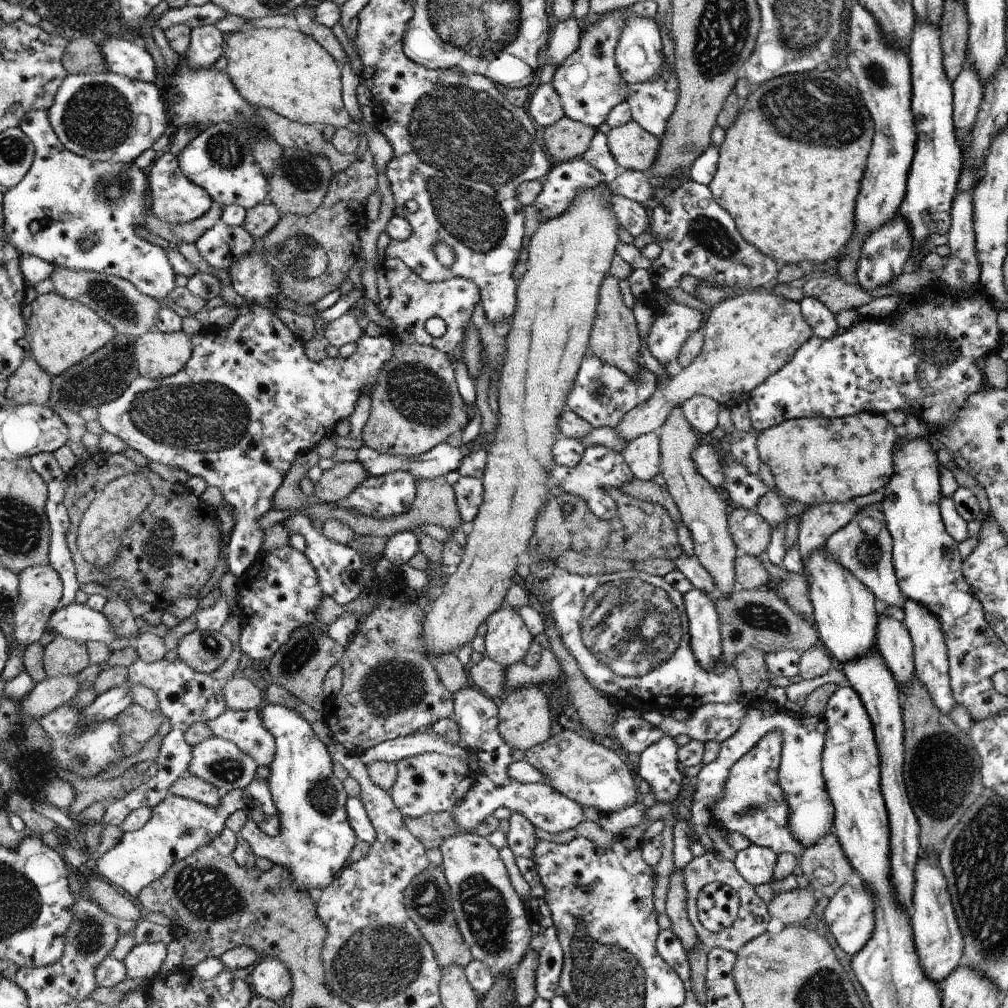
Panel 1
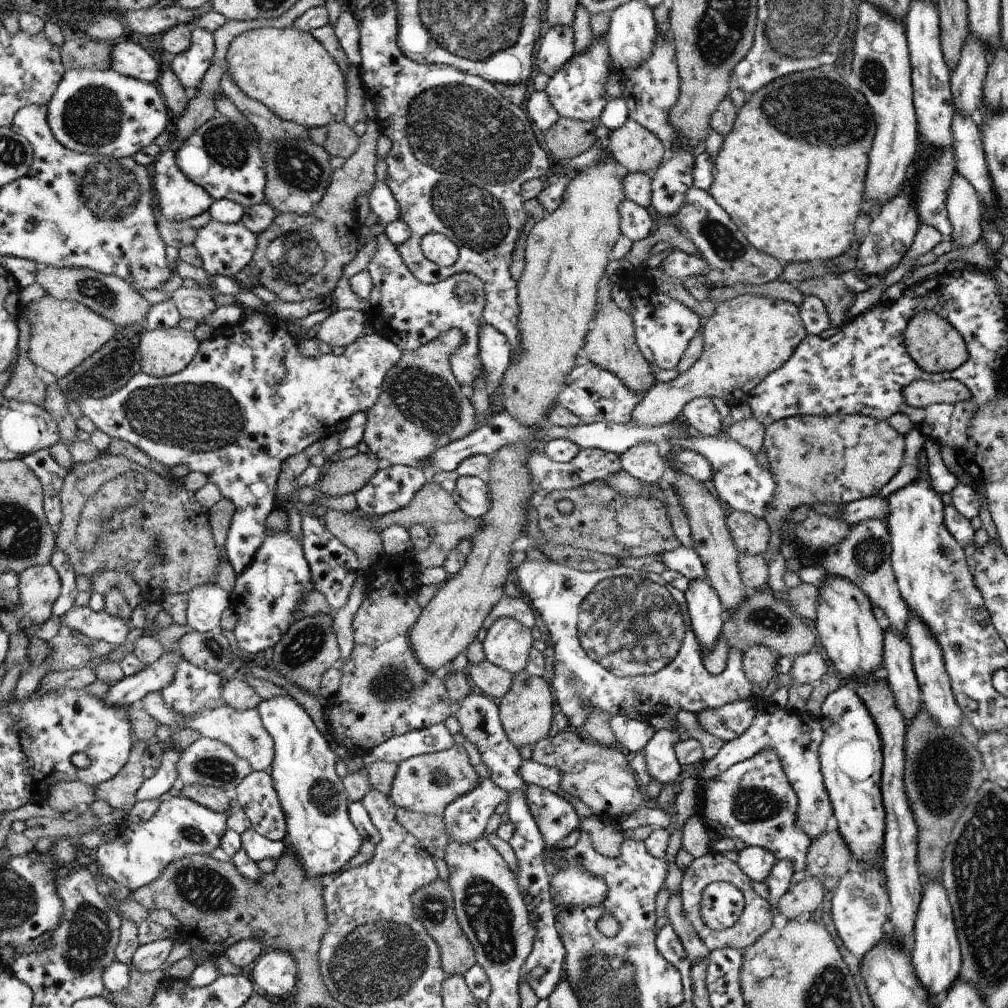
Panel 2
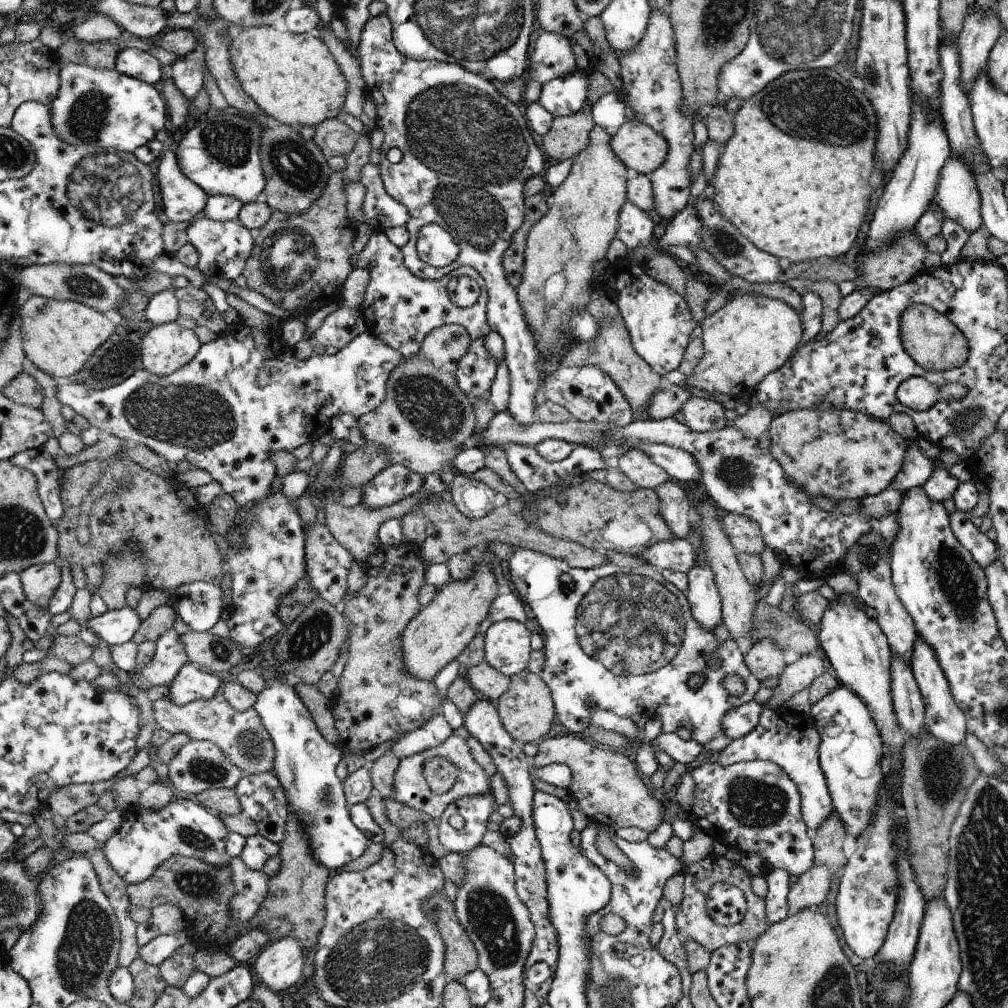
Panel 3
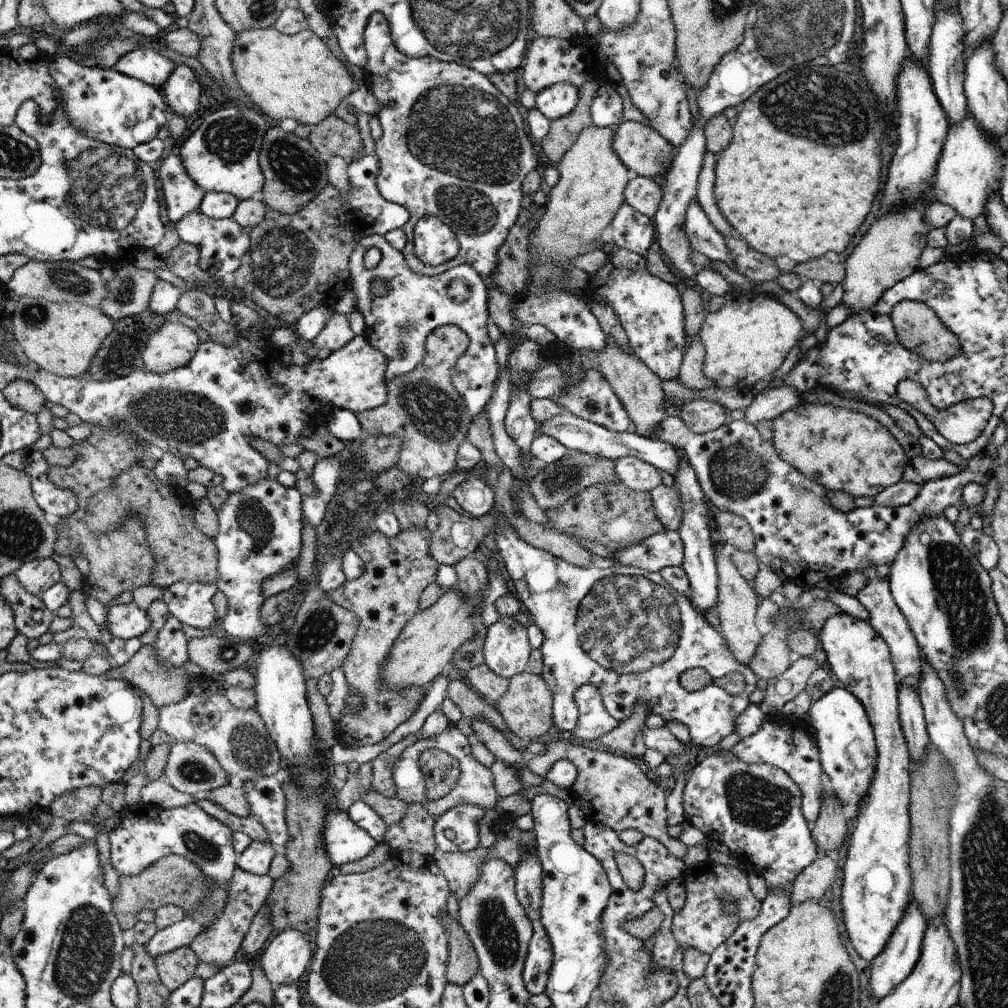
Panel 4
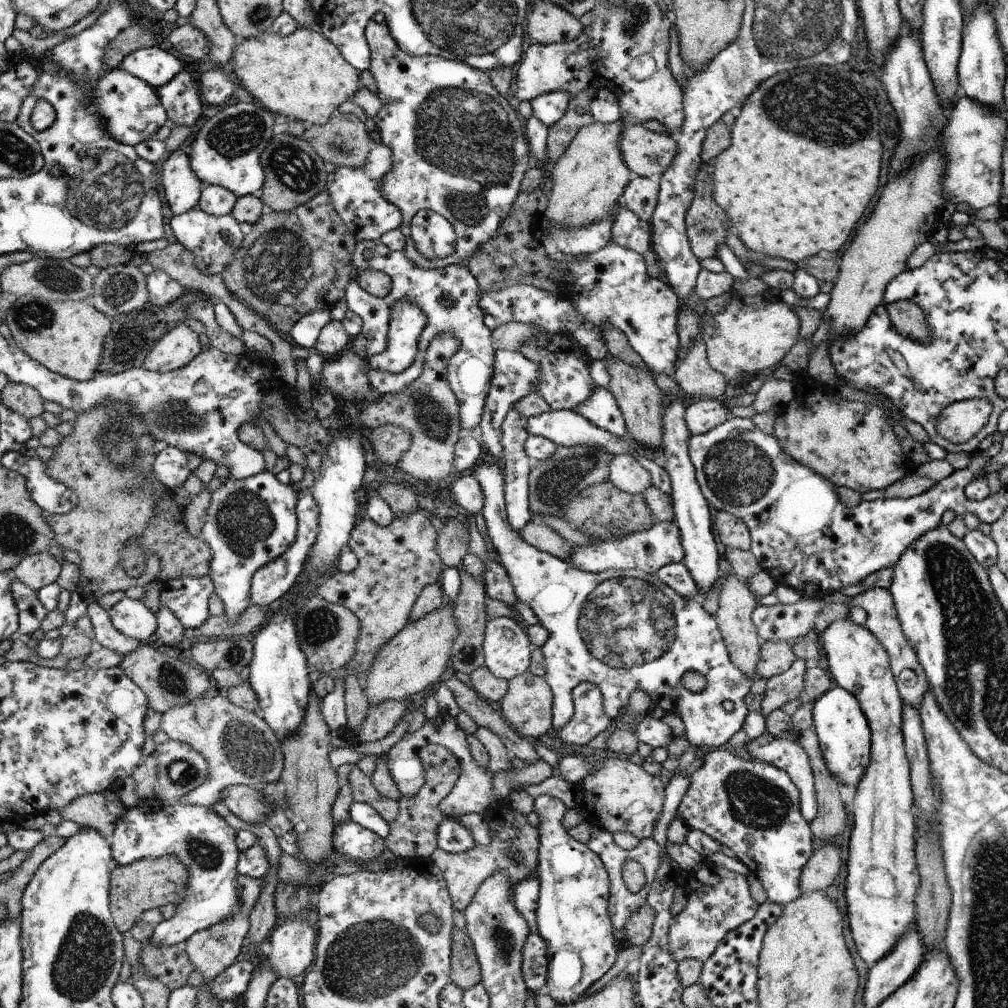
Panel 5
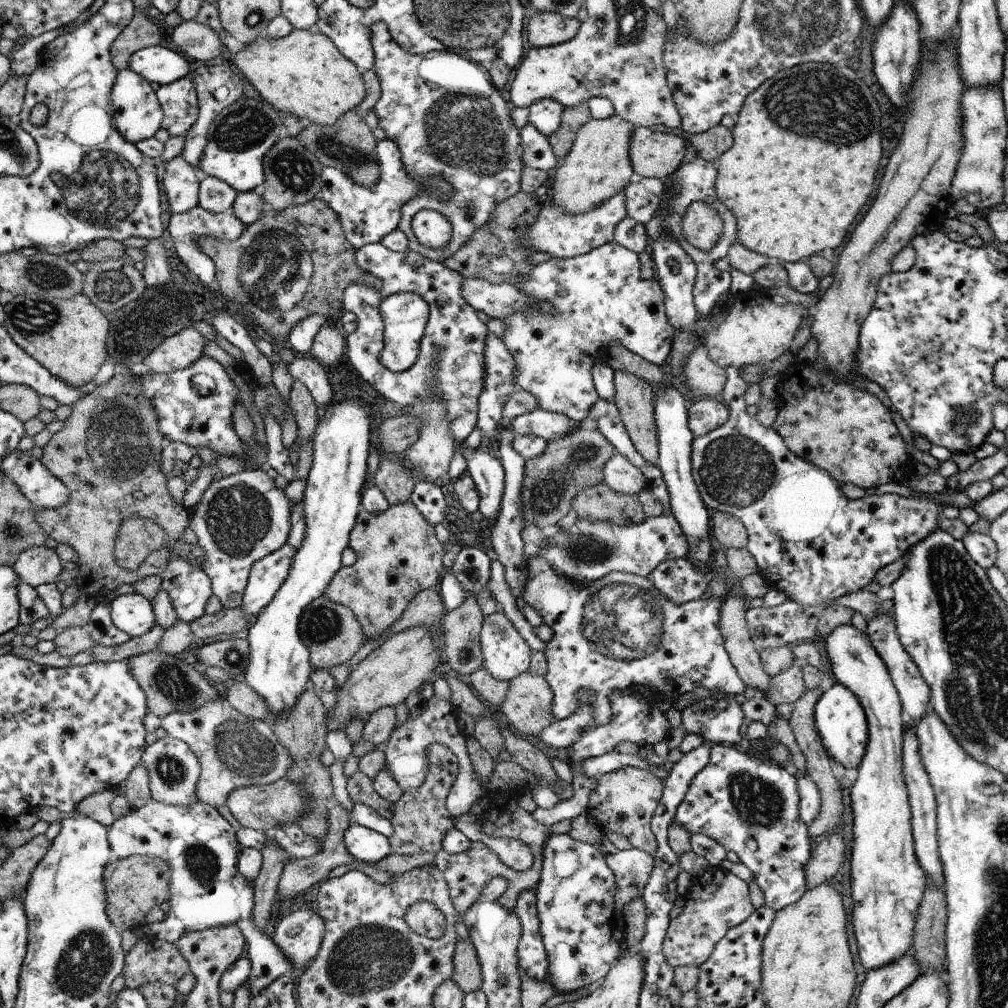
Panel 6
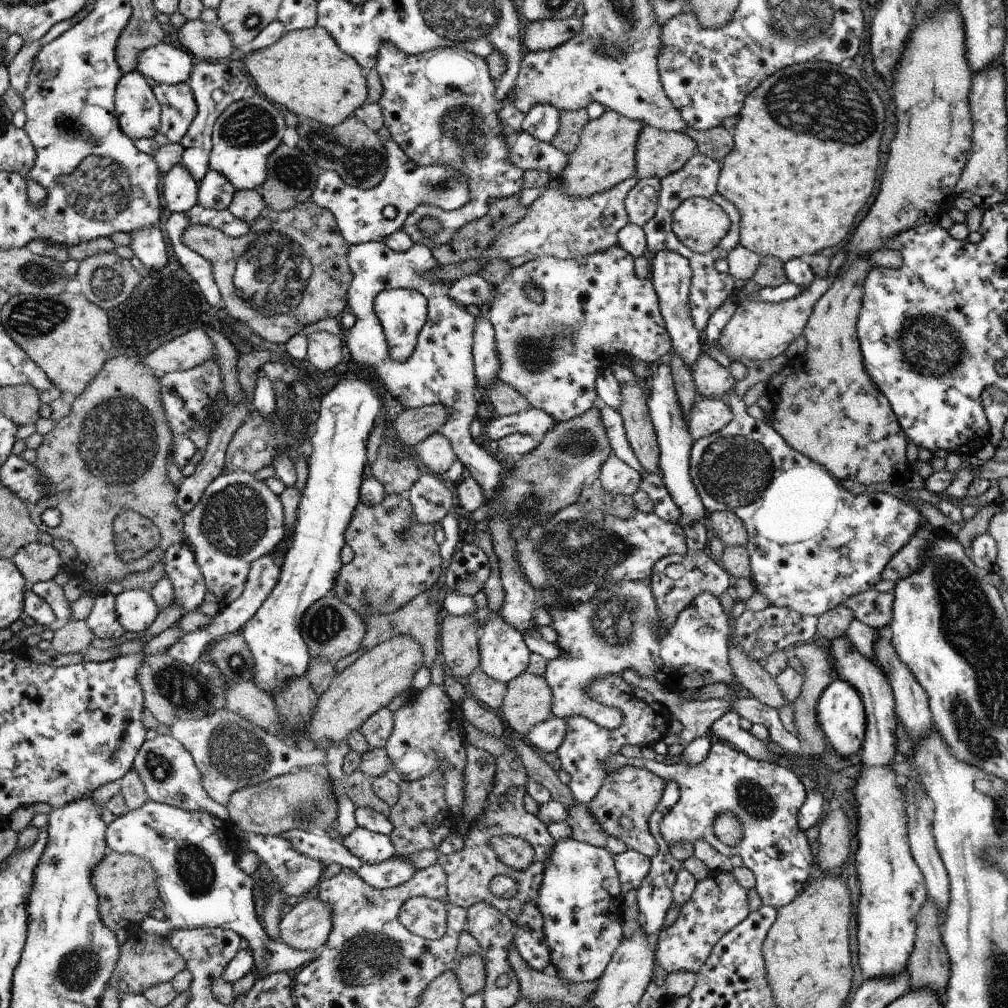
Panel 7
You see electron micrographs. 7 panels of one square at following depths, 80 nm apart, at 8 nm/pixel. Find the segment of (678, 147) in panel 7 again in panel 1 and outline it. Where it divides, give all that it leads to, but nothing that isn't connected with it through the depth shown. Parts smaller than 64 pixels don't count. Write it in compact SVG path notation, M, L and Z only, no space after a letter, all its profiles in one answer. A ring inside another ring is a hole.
M635 121L612 128L607 144L616 163L628 170L648 172L660 152L660 140Z

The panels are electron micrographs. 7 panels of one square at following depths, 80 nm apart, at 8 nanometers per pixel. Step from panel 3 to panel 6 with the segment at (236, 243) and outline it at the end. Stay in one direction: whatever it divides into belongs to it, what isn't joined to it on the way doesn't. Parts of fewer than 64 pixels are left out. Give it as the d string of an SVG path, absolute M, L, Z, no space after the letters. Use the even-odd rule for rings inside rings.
M199 204L185 213L172 213L168 220L169 232L167 237L174 241L174 249L188 268L190 275L196 276L200 283L211 291L219 290L219 282L215 277L215 262L199 249L198 240L202 237L229 238L236 240L246 229L243 222L234 212L211 213L204 210Z

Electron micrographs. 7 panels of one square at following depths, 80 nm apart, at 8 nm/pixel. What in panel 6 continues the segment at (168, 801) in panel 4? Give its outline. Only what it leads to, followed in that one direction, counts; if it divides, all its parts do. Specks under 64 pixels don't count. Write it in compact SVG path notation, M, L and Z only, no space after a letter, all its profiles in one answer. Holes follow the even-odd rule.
M218 698L191 711L174 711L161 718L168 736L189 744L202 764L196 801L219 809L227 804L232 791L240 787L274 784L287 775L291 753L276 736L269 721L247 717Z

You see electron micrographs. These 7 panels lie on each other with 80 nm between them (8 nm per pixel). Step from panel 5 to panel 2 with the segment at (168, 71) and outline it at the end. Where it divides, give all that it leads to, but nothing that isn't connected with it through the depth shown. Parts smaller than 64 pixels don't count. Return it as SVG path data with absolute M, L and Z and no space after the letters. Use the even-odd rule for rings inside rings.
M131 36L112 47L111 69L121 75L154 83L158 82L162 67L144 42Z

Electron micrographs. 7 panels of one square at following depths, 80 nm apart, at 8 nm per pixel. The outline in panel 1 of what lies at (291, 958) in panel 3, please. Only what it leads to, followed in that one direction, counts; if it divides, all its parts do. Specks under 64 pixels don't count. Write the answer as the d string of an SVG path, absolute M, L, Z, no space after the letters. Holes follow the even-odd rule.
M267 957L254 968L248 982L254 995L280 1002L292 992L292 976L288 966L276 958Z

